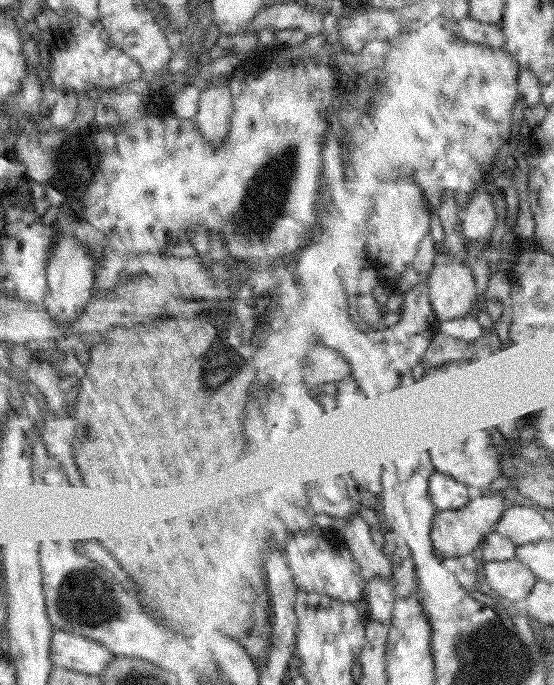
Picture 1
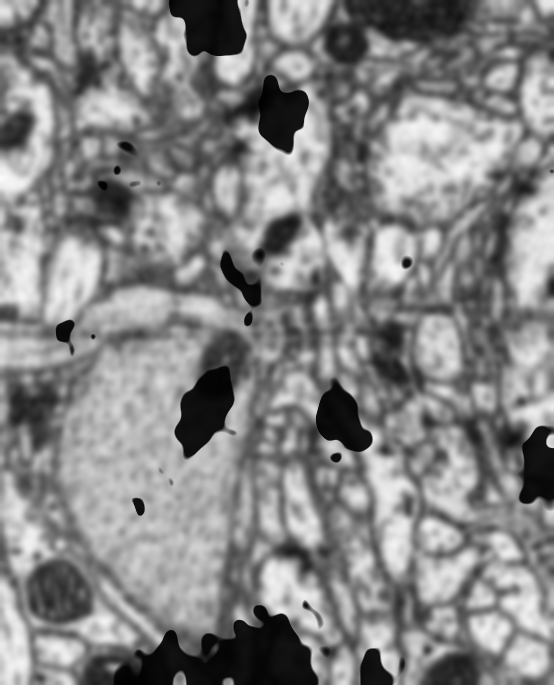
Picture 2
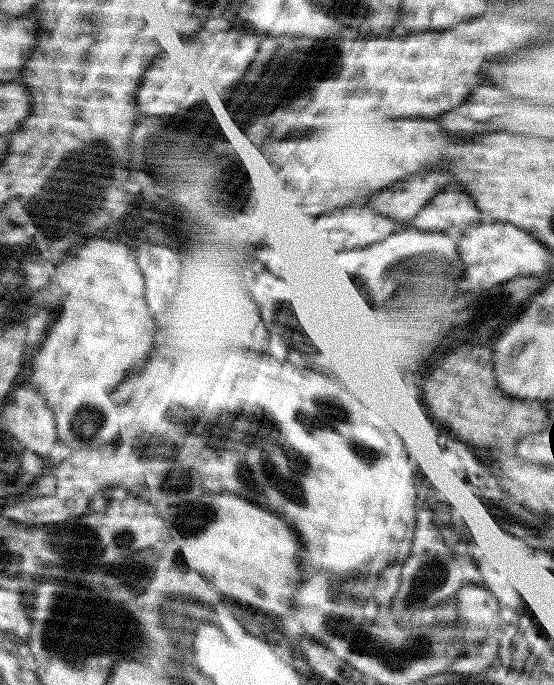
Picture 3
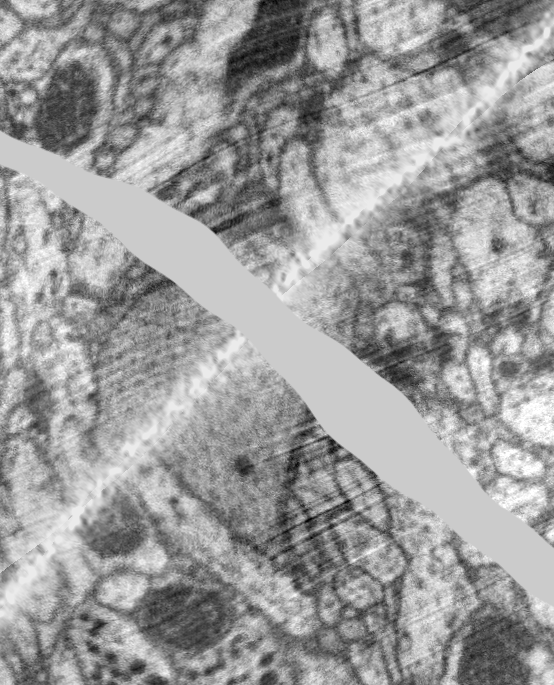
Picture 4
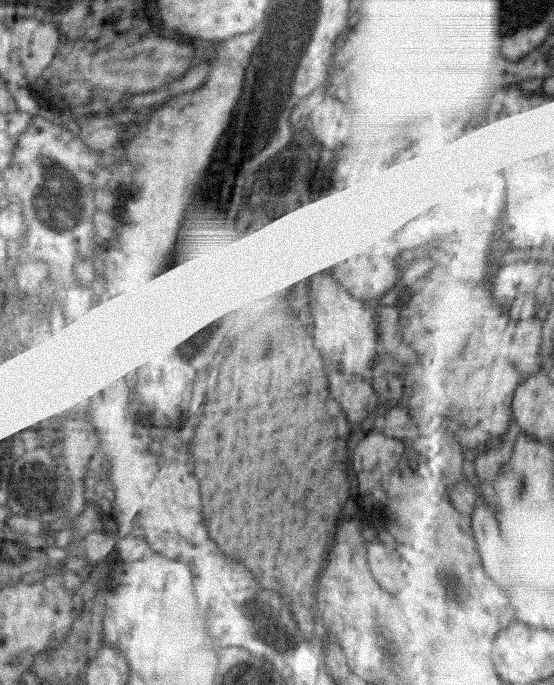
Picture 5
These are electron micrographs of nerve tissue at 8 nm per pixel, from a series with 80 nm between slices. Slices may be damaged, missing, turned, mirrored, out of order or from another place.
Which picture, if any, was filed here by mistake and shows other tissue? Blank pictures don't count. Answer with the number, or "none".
3

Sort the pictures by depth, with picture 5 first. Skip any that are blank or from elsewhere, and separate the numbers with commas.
5, 4, 2, 1

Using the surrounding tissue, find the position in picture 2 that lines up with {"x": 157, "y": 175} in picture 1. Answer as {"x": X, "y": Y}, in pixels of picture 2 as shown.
{"x": 168, "y": 222}

